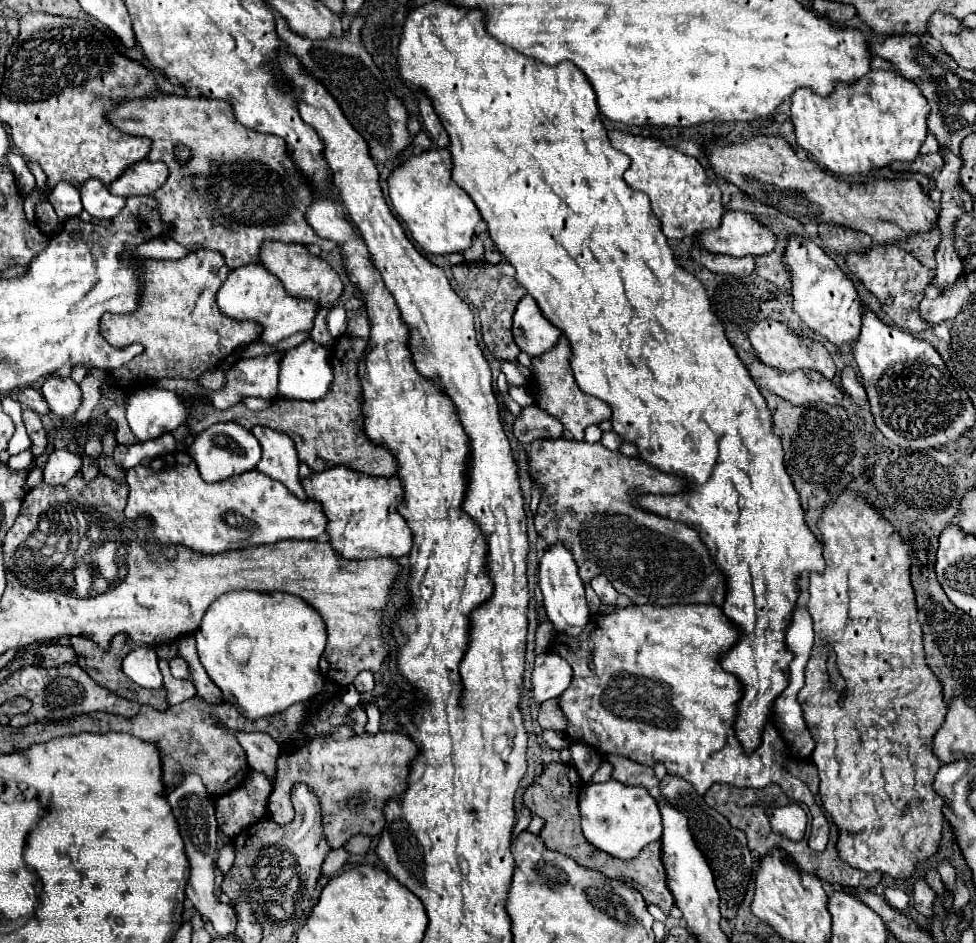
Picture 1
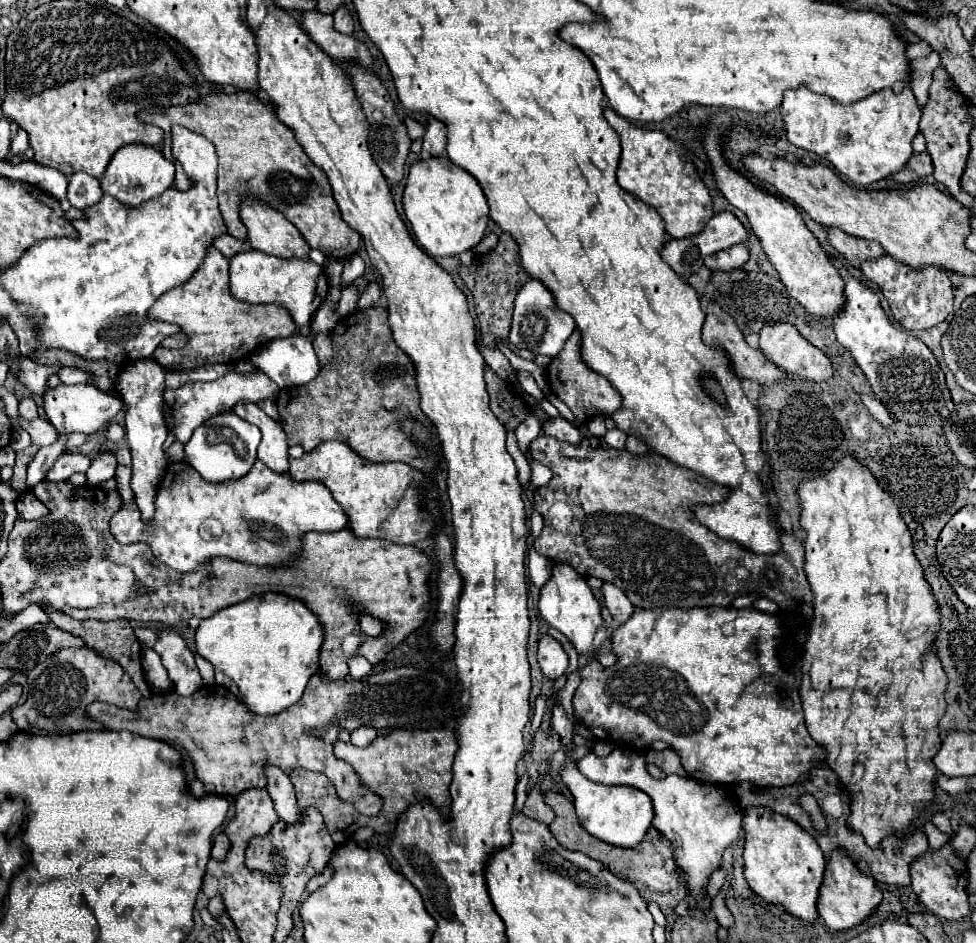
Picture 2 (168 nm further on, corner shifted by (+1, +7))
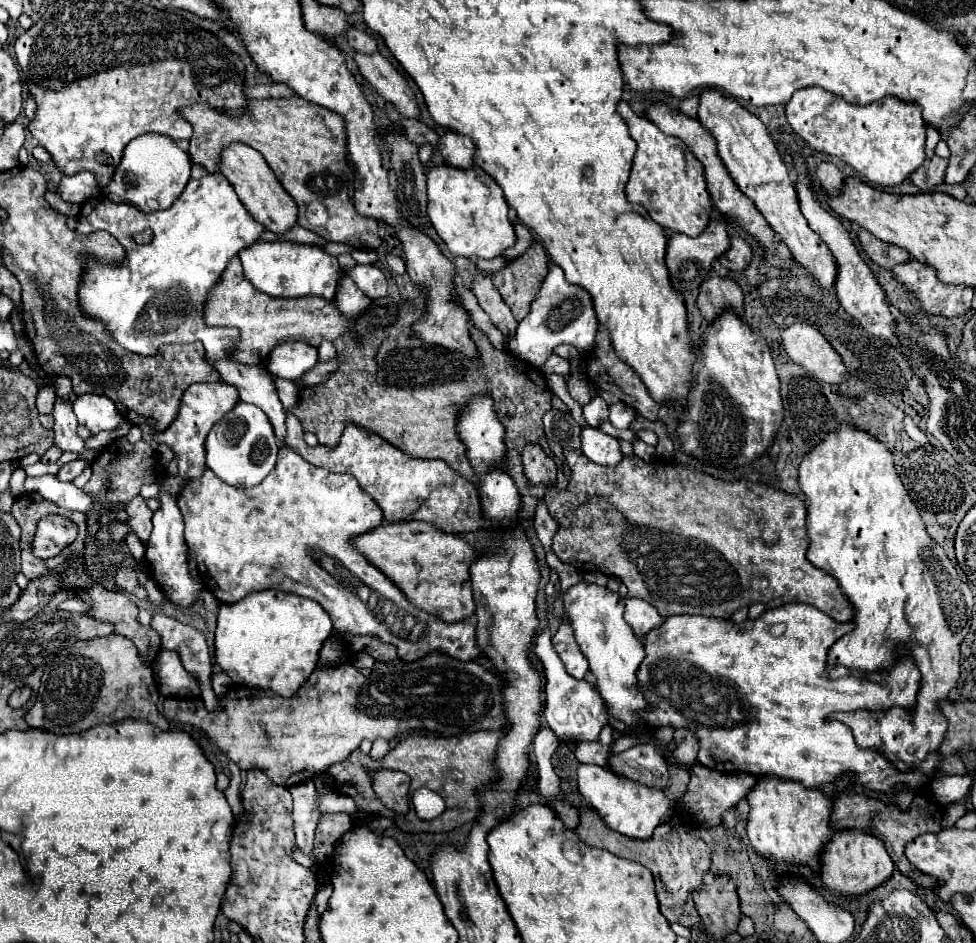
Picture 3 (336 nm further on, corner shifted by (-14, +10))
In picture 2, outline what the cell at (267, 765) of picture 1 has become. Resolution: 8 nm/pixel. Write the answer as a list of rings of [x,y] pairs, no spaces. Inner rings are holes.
[[[265,766],[267,774],[267,792],[275,802],[275,812],[281,820],[293,824],[301,820],[301,810],[297,808],[297,798],[293,784],[289,776],[283,770],[277,770],[277,766]]]

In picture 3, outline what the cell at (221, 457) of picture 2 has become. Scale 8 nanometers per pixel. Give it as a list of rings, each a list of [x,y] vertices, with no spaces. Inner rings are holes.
[[[238,401],[232,411],[224,415],[206,437],[206,465],[222,481],[234,487],[254,487],[264,481],[264,477],[274,469],[278,455],[278,441],[274,429],[256,405]]]

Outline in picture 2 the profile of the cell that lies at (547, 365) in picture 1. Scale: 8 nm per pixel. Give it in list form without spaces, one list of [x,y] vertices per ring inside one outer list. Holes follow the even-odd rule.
[[[575,330],[563,350],[551,358],[549,366],[547,366],[547,380],[549,380],[549,388],[553,390],[553,394],[563,402],[567,404],[567,408],[573,412],[575,416],[575,422],[577,424],[585,424],[589,422],[589,418],[593,416],[611,416],[615,410],[621,408],[621,394],[609,386],[609,382],[595,374],[593,370],[589,370],[583,362],[581,362],[581,354],[579,354],[579,344],[581,344],[581,334],[579,330]]]

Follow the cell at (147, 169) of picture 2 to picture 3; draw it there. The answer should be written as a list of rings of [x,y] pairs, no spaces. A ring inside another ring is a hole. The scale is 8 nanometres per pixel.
[[[142,135],[140,139],[132,139],[124,149],[120,159],[120,167],[114,171],[112,181],[104,189],[104,195],[116,203],[130,203],[140,211],[160,211],[168,209],[184,191],[190,179],[192,161],[186,151],[182,151],[174,139],[164,135]]]

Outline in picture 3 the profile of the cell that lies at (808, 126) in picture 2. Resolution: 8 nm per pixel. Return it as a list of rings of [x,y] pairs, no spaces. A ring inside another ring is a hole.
[[[810,87],[792,95],[786,105],[786,117],[812,149],[842,159],[874,185],[900,185],[926,159],[922,109],[916,103],[904,103],[896,97],[884,97],[872,105],[850,105],[822,87]]]

